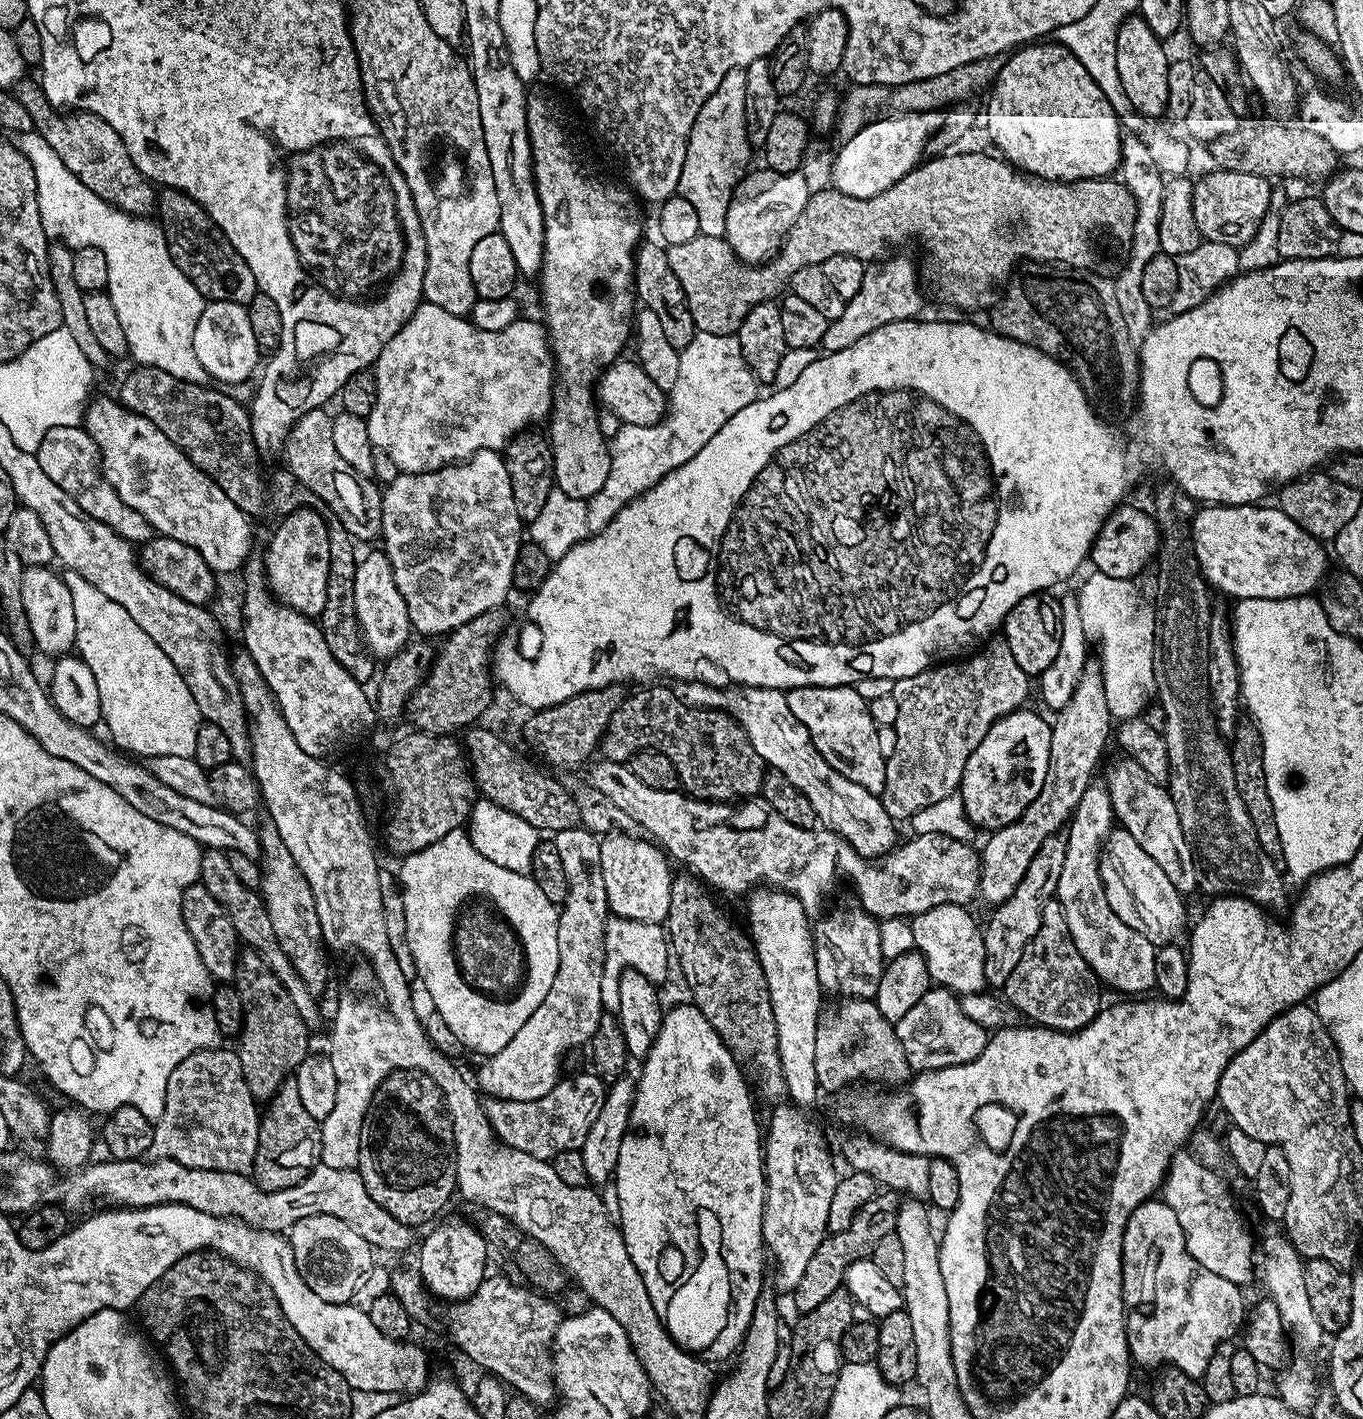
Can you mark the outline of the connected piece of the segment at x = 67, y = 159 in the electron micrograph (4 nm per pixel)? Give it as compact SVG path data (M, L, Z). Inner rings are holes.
M39 83L27 84L15 89L16 96L30 113L33 129L52 147L54 154L62 158L62 166L66 166L66 170L86 186L86 190L94 190L98 198L131 216L147 217L155 209L158 192L152 181L141 174L138 166L134 166L126 142L118 138L118 130L114 130L110 122L98 118L98 114L79 110L61 114L52 107Z

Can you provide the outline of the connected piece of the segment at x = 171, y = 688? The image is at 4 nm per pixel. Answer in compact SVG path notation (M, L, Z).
M68 574L64 581L74 602L74 648L98 682L100 715L103 723L108 723L109 734L116 736L115 747L128 754L141 752L144 758L166 754L192 757L202 717L194 694L190 694L182 674L174 670L174 662L118 602L90 586L86 578Z

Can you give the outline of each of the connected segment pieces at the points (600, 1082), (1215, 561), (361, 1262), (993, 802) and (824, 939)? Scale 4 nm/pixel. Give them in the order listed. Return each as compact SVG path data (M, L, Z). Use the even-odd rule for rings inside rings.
M580 1072L569 1080L568 1077L561 1078L554 1086L554 1090L546 1094L546 1098L530 1102L489 1099L484 1104L484 1113L496 1139L509 1148L517 1148L534 1158L546 1161L551 1161L552 1157L557 1156L562 1150L579 1150L582 1142L586 1142L586 1134L590 1134L590 1126L594 1126L594 1118L598 1118L598 1110L602 1110L606 1095L605 1081L599 1075L589 1072Z
M1216 504L1213 508L1202 509L1201 512L1199 509L1190 521L1190 552L1196 567L1200 569L1201 577L1215 591L1217 588L1218 591L1232 596L1233 601L1246 598L1281 600L1295 596L1312 596L1329 575L1328 556L1324 553L1324 548L1321 541L1306 534L1306 530L1302 530L1302 526L1298 526L1298 522L1291 520L1278 506L1263 508L1260 504Z
M333 1216L302 1218L302 1222L294 1222L286 1235L288 1245L294 1250L298 1274L302 1274L306 1286L310 1286L310 1290L314 1290L314 1294L326 1302L349 1303L359 1284L373 1268L372 1245L362 1238L362 1234L358 1234L358 1230Z
M1017 710L1006 714L1001 720L996 720L994 726L982 738L978 750L970 754L966 762L966 770L960 779L958 789L959 796L965 804L965 812L969 822L977 829L988 828L995 830L1004 828L1010 822L1014 822L1038 798L1042 790L1042 782L1046 782L1046 766L1050 762L1050 734L1052 733L1051 723L1043 720L1036 712L1024 712Z
M836 908L829 916L821 915L820 921L814 924L814 943L816 946L816 965L818 966L818 978L821 989L833 988L844 998L854 1000L875 1000L878 982L882 982L885 958L880 945L880 924L877 917L868 915L863 908Z

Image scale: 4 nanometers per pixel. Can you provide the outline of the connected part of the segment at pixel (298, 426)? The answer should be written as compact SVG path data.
M315 408L302 418L288 432L282 449L282 456L288 459L286 468L296 476L315 496L315 499L332 511L331 515L357 541L377 539L382 526L382 488L375 479L359 476L345 462L334 447L334 426L332 416L324 408Z

